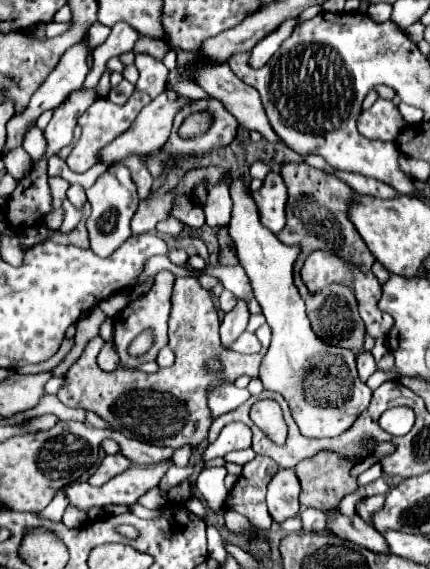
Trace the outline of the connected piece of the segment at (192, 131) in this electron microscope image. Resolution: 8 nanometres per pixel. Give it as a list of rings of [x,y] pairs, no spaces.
[[[198,112],[198,114],[190,114],[182,122],[178,134],[180,134],[180,138],[190,140],[190,138],[202,136],[210,126],[212,126],[212,114],[210,112]]]

